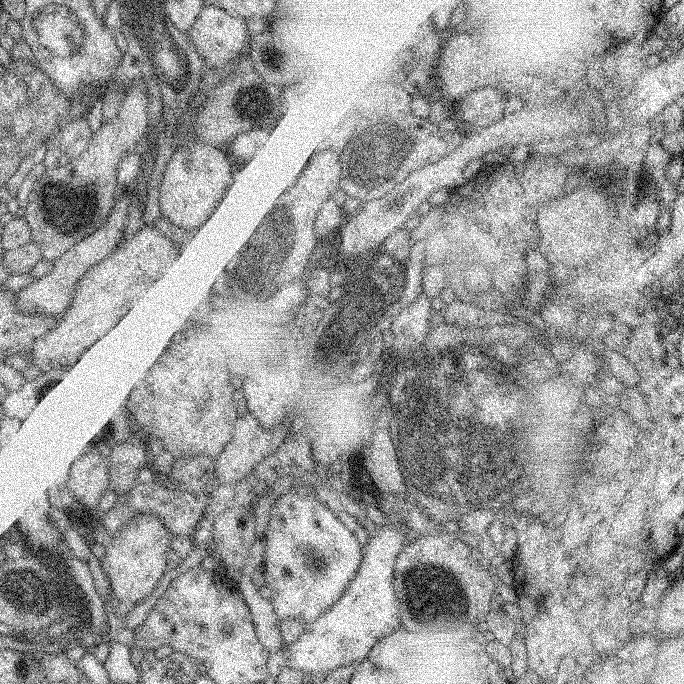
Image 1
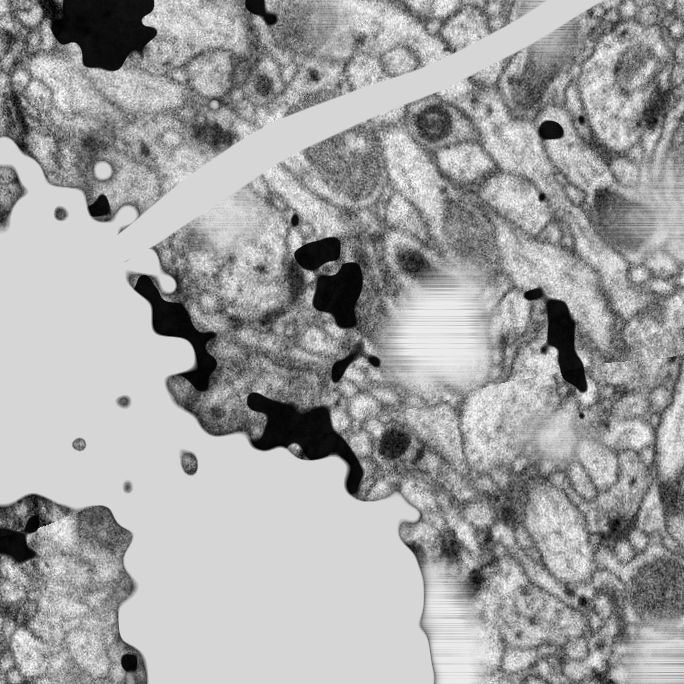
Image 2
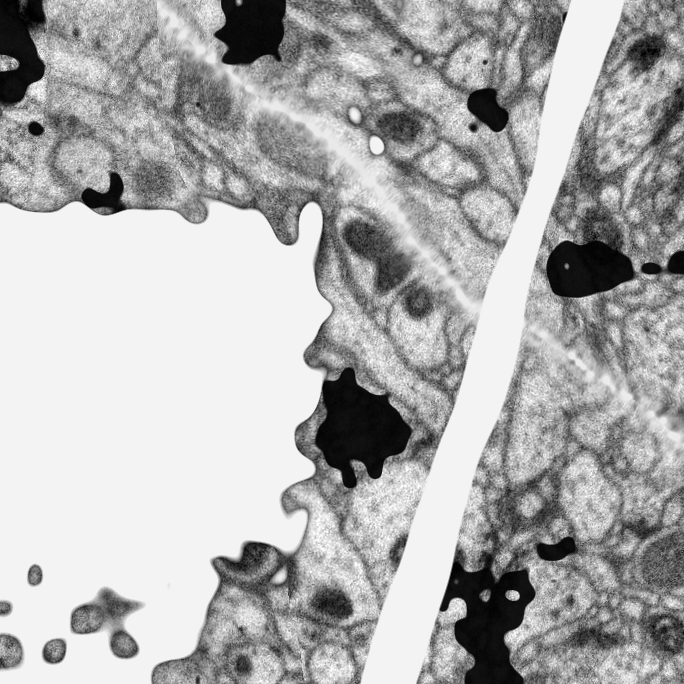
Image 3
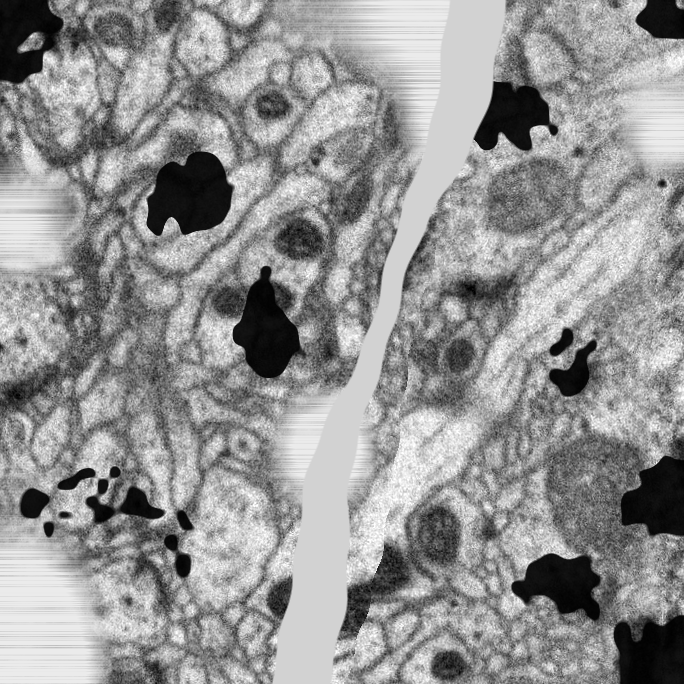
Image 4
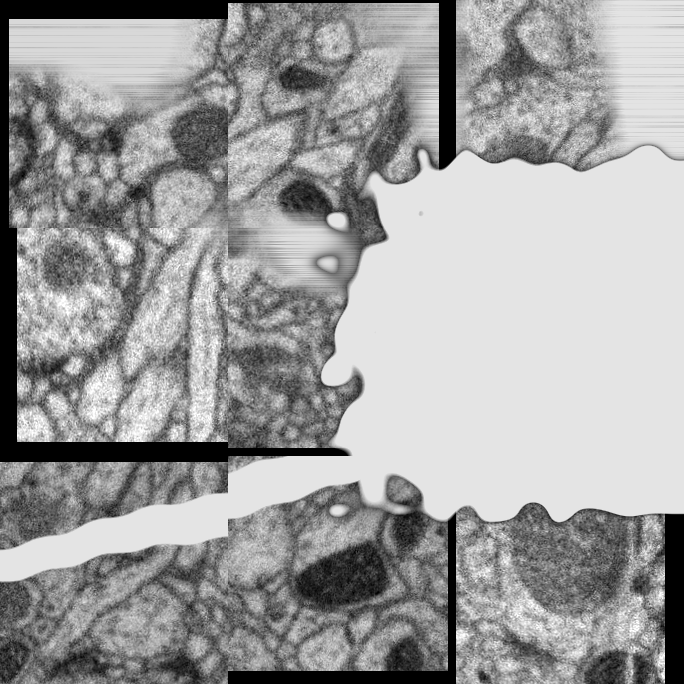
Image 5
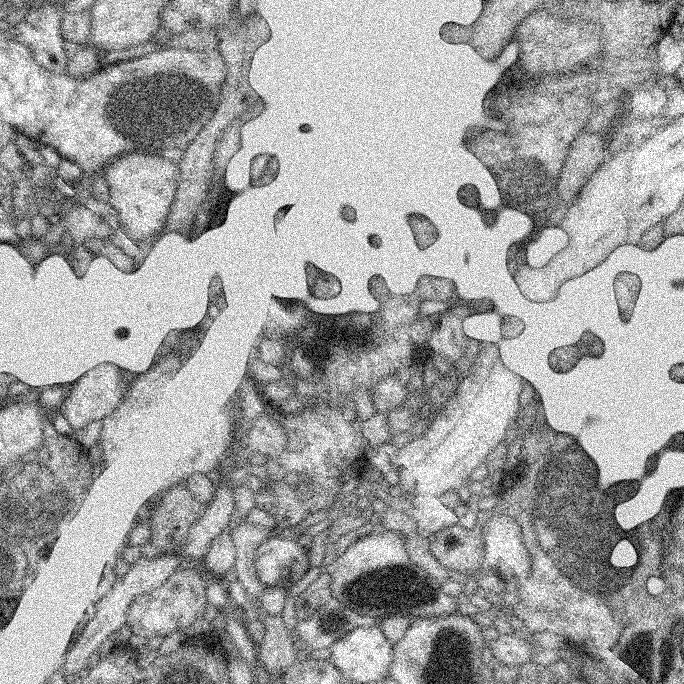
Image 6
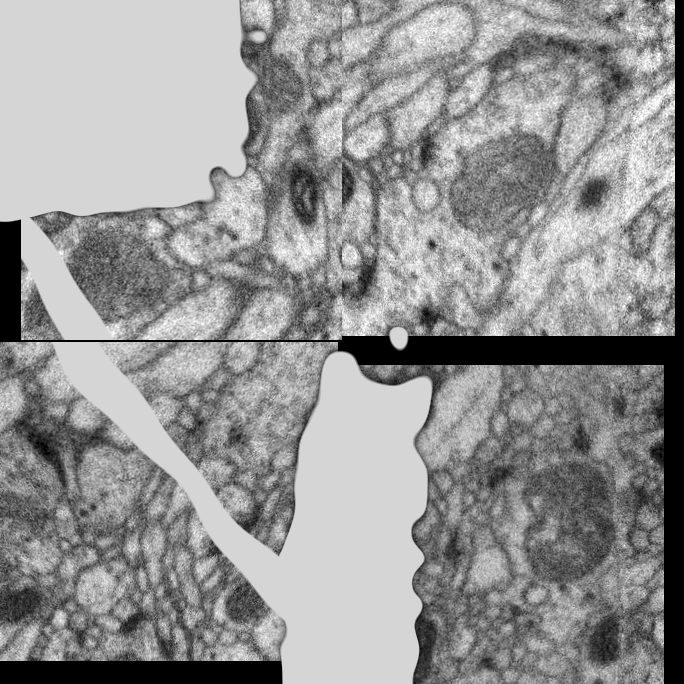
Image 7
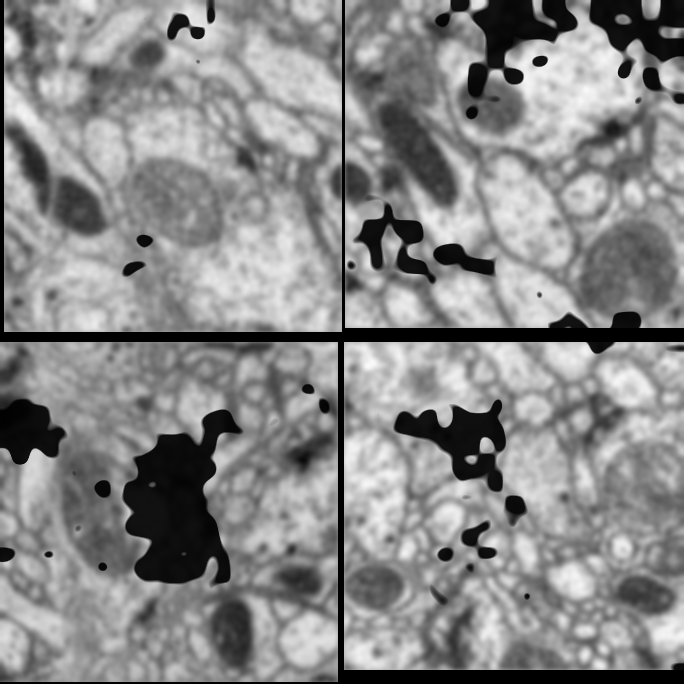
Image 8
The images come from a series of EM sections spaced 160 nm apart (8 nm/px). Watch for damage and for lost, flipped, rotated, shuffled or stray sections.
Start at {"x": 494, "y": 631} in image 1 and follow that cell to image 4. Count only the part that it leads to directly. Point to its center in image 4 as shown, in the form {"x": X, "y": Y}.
{"x": 512, "y": 603}

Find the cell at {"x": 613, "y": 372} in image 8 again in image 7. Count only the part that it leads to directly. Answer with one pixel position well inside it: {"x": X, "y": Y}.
{"x": 0, "y": 404}

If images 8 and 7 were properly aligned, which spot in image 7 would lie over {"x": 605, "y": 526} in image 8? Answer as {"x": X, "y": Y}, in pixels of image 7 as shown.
{"x": 51, "y": 532}

